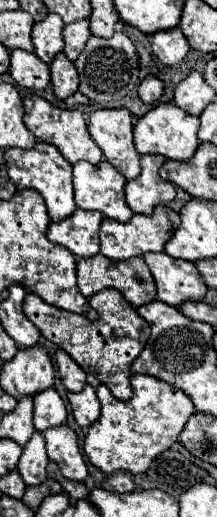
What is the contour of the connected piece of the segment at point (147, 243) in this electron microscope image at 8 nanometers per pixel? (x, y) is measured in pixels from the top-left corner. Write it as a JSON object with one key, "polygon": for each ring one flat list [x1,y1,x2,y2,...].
{"polygon":[[158,205,154,209,154,215,134,215,128,223,118,223,112,219,104,219,102,227,100,227,100,253,114,259,114,261,122,261,122,259,130,259,130,257,142,257,148,251,164,251,166,241,170,241,172,231,176,231,180,225,180,215,164,205]]}

